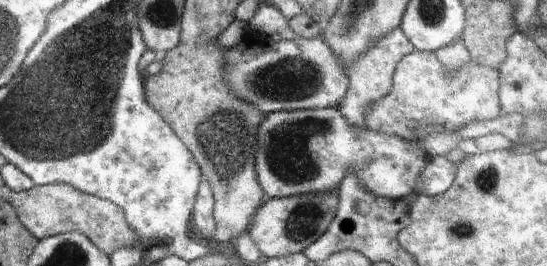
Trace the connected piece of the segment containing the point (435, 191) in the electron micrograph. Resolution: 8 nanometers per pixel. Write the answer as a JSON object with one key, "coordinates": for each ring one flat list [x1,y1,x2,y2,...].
{"coordinates":[[444,155,432,156,422,168,420,175,422,188,419,194,438,196,450,188,456,178,456,163,444,158]]}

